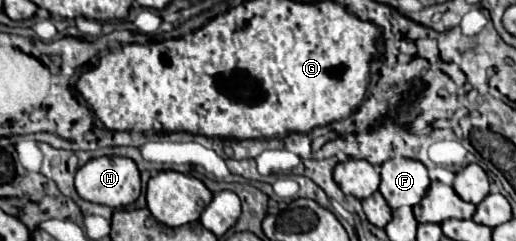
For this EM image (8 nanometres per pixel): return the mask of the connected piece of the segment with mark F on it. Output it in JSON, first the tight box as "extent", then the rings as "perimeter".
{"extent":[379,158,429,208],"perimeter":[[[391,158],[381,164],[379,192],[391,208],[415,206],[429,188],[429,176],[423,162],[413,158]]]}

